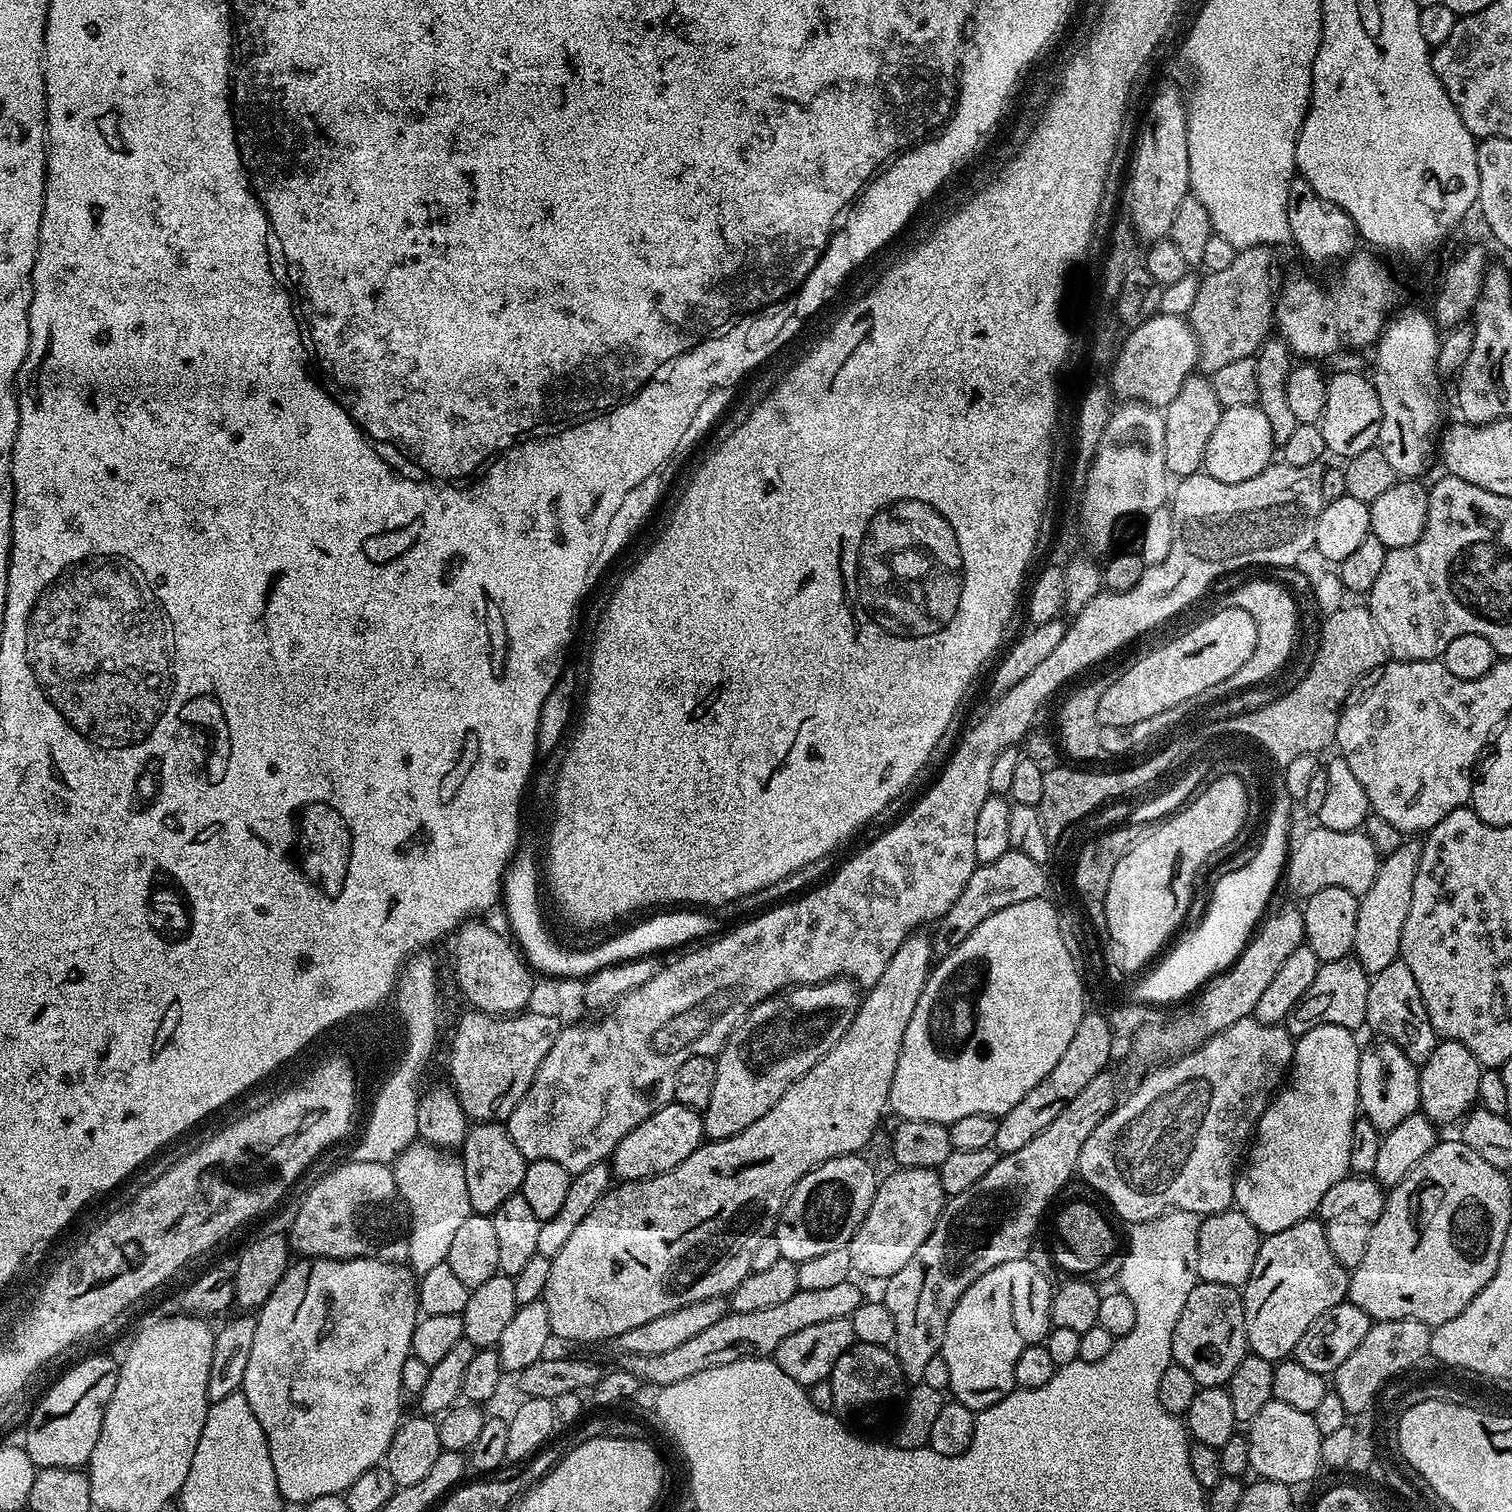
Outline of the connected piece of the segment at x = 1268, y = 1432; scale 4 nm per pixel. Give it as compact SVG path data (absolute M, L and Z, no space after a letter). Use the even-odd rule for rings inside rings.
M1272 1399L1270 1402L1266 1402L1266 1406L1262 1406L1262 1410L1258 1410L1258 1414L1250 1421L1247 1428L1248 1466L1253 1473L1256 1471L1255 1475L1259 1479L1297 1486L1296 1484L1304 1484L1322 1472L1320 1462L1321 1434L1313 1413L1298 1410L1296 1407L1288 1405L1287 1402L1278 1402Z

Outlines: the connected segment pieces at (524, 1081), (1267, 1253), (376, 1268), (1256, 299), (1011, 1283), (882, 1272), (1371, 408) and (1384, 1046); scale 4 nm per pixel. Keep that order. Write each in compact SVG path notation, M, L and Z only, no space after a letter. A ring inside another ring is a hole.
M468 1010L456 1024L452 1032L452 1049L448 1052L448 1072L452 1075L451 1087L456 1089L456 1097L464 1113L472 1122L504 1122L509 1114L522 1102L526 1090L542 1066L542 1058L550 1054L550 1046L558 1038L562 1024L554 1018L525 1010L510 1016L489 1016L486 1012Z
M1309 1218L1286 1230L1278 1230L1278 1234L1264 1236L1254 1270L1250 1270L1250 1278L1242 1286L1244 1325L1251 1355L1273 1362L1289 1359L1295 1353L1302 1334L1306 1334L1306 1330L1310 1330L1310 1326L1314 1326L1314 1322L1318 1322L1318 1318L1322 1318L1330 1306L1345 1303L1349 1275L1349 1269L1344 1268L1331 1253L1330 1242L1325 1236L1325 1225L1319 1219Z
M300 1258L289 1267L284 1277L274 1286L270 1298L266 1298L264 1308L276 1308L276 1344L257 1342L251 1347L250 1362L247 1363L242 1391L246 1402L250 1402L250 1410L254 1410L254 1418L262 1426L266 1434L266 1442L270 1450L270 1462L274 1466L274 1474L278 1482L278 1490L285 1501L297 1506L309 1504L311 1500L323 1496L339 1496L348 1491L354 1478L366 1474L366 1470L377 1467L388 1452L390 1442L400 1424L400 1396L402 1397L402 1366L410 1352L400 1352L396 1348L396 1308L384 1316L384 1308L380 1308L380 1316L376 1316L376 1304L417 1304L417 1277L412 1269L400 1262L391 1260L375 1260L374 1258L354 1258L353 1260L331 1260L330 1258Z
M1255 244L1252 248L1241 248L1235 253L1236 256L1229 262L1225 268L1220 268L1217 272L1212 272L1207 277L1201 279L1198 286L1198 294L1194 297L1194 304L1190 306L1190 310L1186 314L1188 325L1191 326L1193 334L1196 336L1196 350L1198 353L1198 368L1201 373L1210 374L1214 370L1218 370L1222 366L1227 366L1229 362L1238 362L1238 358L1246 358L1247 356L1255 357L1259 352L1264 341L1269 339L1270 331L1274 326L1274 305L1278 295L1278 280L1276 284L1276 260L1272 257L1273 249L1263 244Z
M1025 1258L1015 1260L1014 1262L1002 1262L1002 1266L994 1266L994 1270L982 1274L982 1278L978 1278L978 1282L974 1282L974 1286L970 1286L970 1290L966 1290L966 1294L962 1294L962 1298L958 1298L958 1302L946 1322L946 1334L944 1335L944 1341L942 1342L940 1350L942 1355L946 1358L946 1366L950 1370L948 1392L955 1403L966 1406L975 1413L982 1411L983 1408L989 1408L998 1402L1002 1402L1002 1398L1006 1398L1014 1391L1016 1388L1016 1383L1014 1382L1014 1366L1018 1362L1018 1357L1022 1355L1022 1350L1041 1343L1048 1334L1052 1322L1050 1318L1050 1302L1052 1301L1054 1288L1053 1285L1048 1285L1048 1280L1044 1277L1043 1270L1040 1269L1038 1265L1031 1264L1030 1261L1031 1259Z
M897 1167L895 1171L879 1181L870 1210L848 1244L853 1273L873 1276L879 1282L898 1274L914 1258L918 1246L930 1238L946 1203L937 1169Z
M1336 372L1327 377L1326 410L1320 419L1322 438L1326 438L1326 446L1331 455L1351 458L1362 454L1362 450L1373 447L1380 438L1380 423L1382 422L1382 402L1378 402L1376 387L1372 385L1367 375L1359 376L1356 372Z
M1376 1042L1373 1048L1365 1047L1358 1062L1358 1105L1363 1119L1370 1121L1379 1132L1394 1130L1402 1118L1418 1111L1420 1106L1420 1070L1410 1062L1397 1044Z

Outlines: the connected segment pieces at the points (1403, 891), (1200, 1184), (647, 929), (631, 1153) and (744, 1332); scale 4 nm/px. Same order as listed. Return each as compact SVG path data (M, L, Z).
M1408 838L1402 846L1398 846L1398 850L1394 850L1394 854L1383 857L1370 890L1359 897L1358 926L1354 926L1352 952L1369 974L1386 970L1386 966L1400 955L1402 926L1406 922L1406 914L1410 914L1410 894L1414 890L1414 874L1418 874L1420 846L1419 839Z
M1254 1018L1234 1022L1226 1030L1219 1032L1217 1036L1211 1036L1201 1048L1195 1048L1185 1056L1175 1057L1171 1062L1161 1063L1153 1067L1152 1072L1145 1078L1144 1084L1140 1084L1128 1097L1121 1099L1113 1108L1112 1113L1103 1120L1086 1138L1086 1146L1082 1146L1082 1154L1078 1165L1079 1179L1084 1179L1100 1196L1108 1199L1108 1204L1124 1220L1129 1220L1129 1225L1144 1224L1147 1220L1156 1220L1165 1212L1173 1210L1178 1212L1195 1212L1197 1214L1211 1214L1213 1212L1227 1212L1233 1207L1234 1186L1238 1165L1253 1139L1256 1124L1262 1118L1272 1102L1274 1093L1281 1087L1282 1081L1287 1077L1292 1066L1292 1050L1294 1037L1288 1033L1288 1029L1278 1024L1260 1024Z
M546 768L533 773L522 806L520 825L520 845L508 863L504 872L504 883L501 885L502 909L510 926L516 946L520 949L525 963L539 975L557 978L583 979L600 969L609 968L626 960L660 954L662 950L670 950L682 946L694 939L696 942L715 935L718 930L716 918L694 912L684 911L677 916L659 915L635 927L627 935L615 939L611 943L594 948L582 948L572 953L562 946L551 934L540 904L540 884L542 888L542 861L546 846L548 811L554 802L557 782L557 771Z
M673 1102L650 1114L646 1122L638 1122L638 1126L618 1142L610 1157L610 1167L617 1181L645 1180L677 1168L705 1140L703 1115L695 1108Z
M851 1279L822 1290L800 1290L787 1302L770 1306L766 1310L754 1310L754 1314L729 1311L727 1316L714 1322L714 1326L682 1342L682 1346L675 1350L666 1350L666 1354L633 1355L630 1371L639 1376L641 1381L648 1383L649 1380L650 1383L656 1384L657 1389L662 1389L674 1382L682 1382L682 1378L702 1374L702 1370L710 1370L739 1360L768 1358L775 1354L778 1346L782 1346L785 1338L790 1338L790 1334L795 1334L806 1326L814 1326L817 1322L830 1322L833 1318L850 1318L861 1303L860 1288Z

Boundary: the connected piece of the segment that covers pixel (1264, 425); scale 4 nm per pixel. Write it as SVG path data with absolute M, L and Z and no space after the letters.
M1234 406L1221 411L1218 426L1206 442L1203 471L1218 482L1246 482L1254 474L1262 474L1273 463L1272 451L1277 447L1270 434L1270 422L1258 406Z

